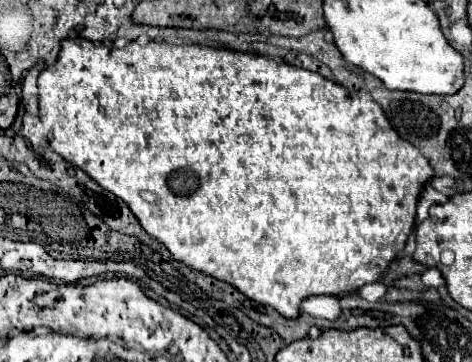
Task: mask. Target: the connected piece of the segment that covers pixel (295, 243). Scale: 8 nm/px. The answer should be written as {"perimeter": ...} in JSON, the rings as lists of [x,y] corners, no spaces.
{"perimeter":[[[81,37],[79,39],[63,39],[59,55],[57,55],[57,61],[39,73],[39,121],[49,131],[51,149],[57,155],[61,155],[65,161],[69,161],[73,167],[79,167],[81,171],[85,171],[103,189],[107,189],[113,195],[117,195],[119,199],[123,199],[129,205],[129,209],[135,213],[135,217],[139,219],[143,229],[151,237],[155,237],[159,243],[163,243],[177,261],[181,261],[183,265],[187,265],[193,271],[211,275],[211,277],[215,277],[219,281],[225,281],[225,283],[233,285],[245,297],[249,297],[249,299],[253,299],[253,301],[257,301],[261,305],[269,305],[275,311],[279,311],[281,315],[291,317],[291,319],[295,319],[299,315],[299,303],[309,295],[337,295],[341,291],[345,291],[345,293],[355,291],[361,285],[373,283],[383,275],[387,263],[395,259],[397,249],[403,249],[405,243],[407,243],[407,237],[409,237],[409,233],[413,229],[413,223],[415,223],[415,207],[417,207],[417,199],[419,199],[419,189],[429,181],[429,177],[433,173],[429,163],[427,163],[427,159],[423,159],[423,155],[409,141],[403,141],[399,135],[395,135],[393,129],[389,129],[389,123],[385,121],[385,115],[383,115],[381,107],[373,101],[373,97],[369,93],[349,93],[347,89],[343,89],[341,85],[321,77],[319,73],[313,73],[313,71],[307,71],[307,69],[301,69],[301,67],[293,67],[293,65],[287,65],[287,63],[277,63],[275,59],[259,57],[255,53],[241,53],[241,51],[233,51],[233,49],[213,49],[213,47],[203,47],[203,45],[195,45],[195,43],[149,41],[147,45],[139,45],[137,41],[129,41],[125,47],[117,49],[117,47],[95,45],[93,41],[87,41],[87,39],[81,39]]]}

